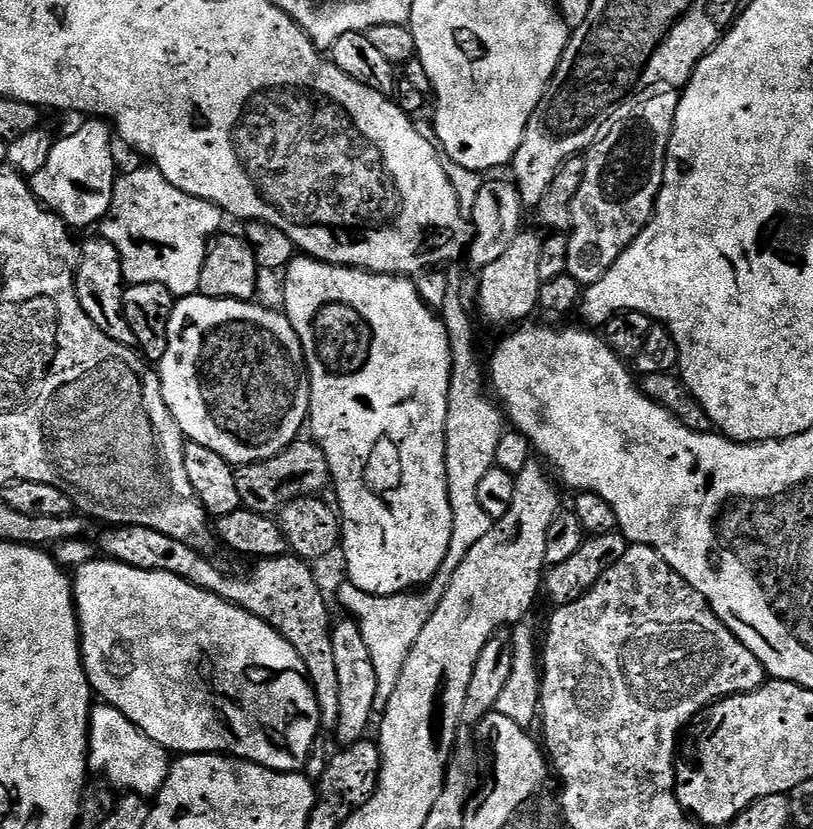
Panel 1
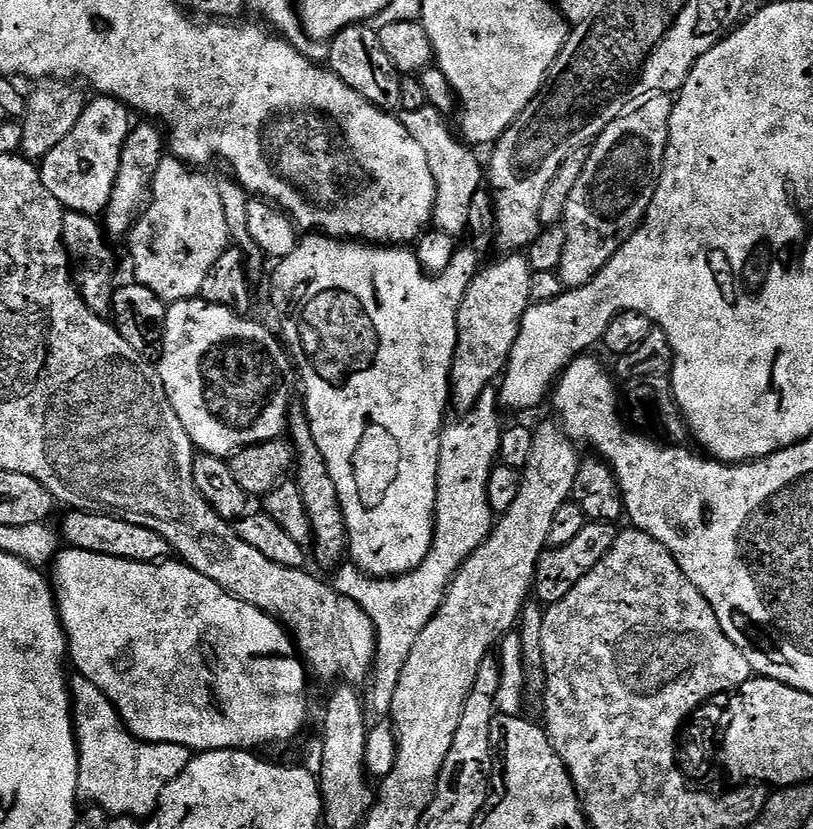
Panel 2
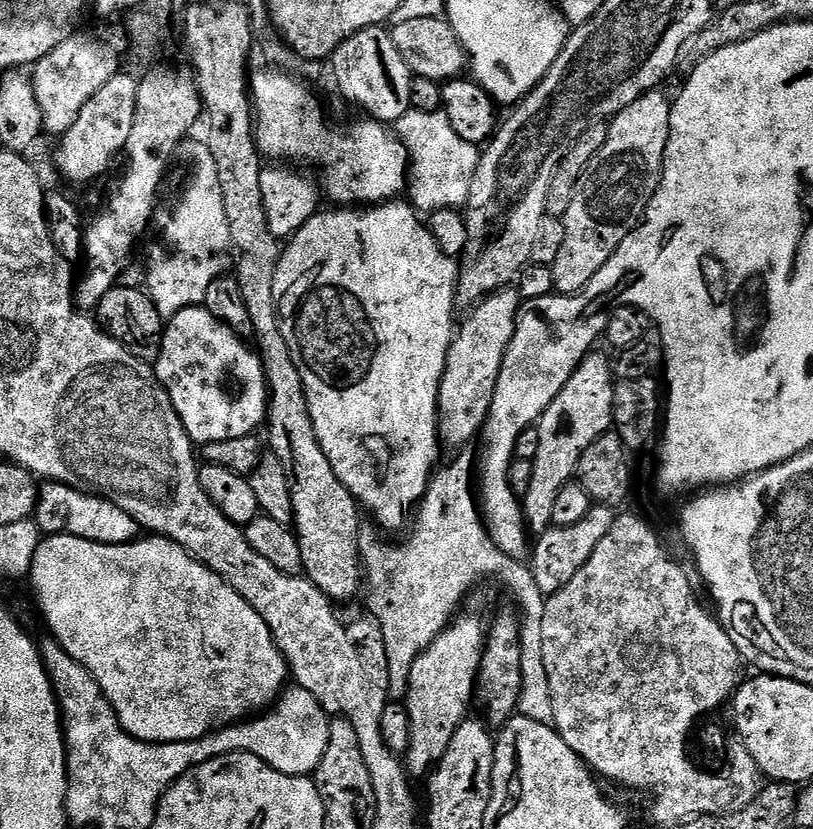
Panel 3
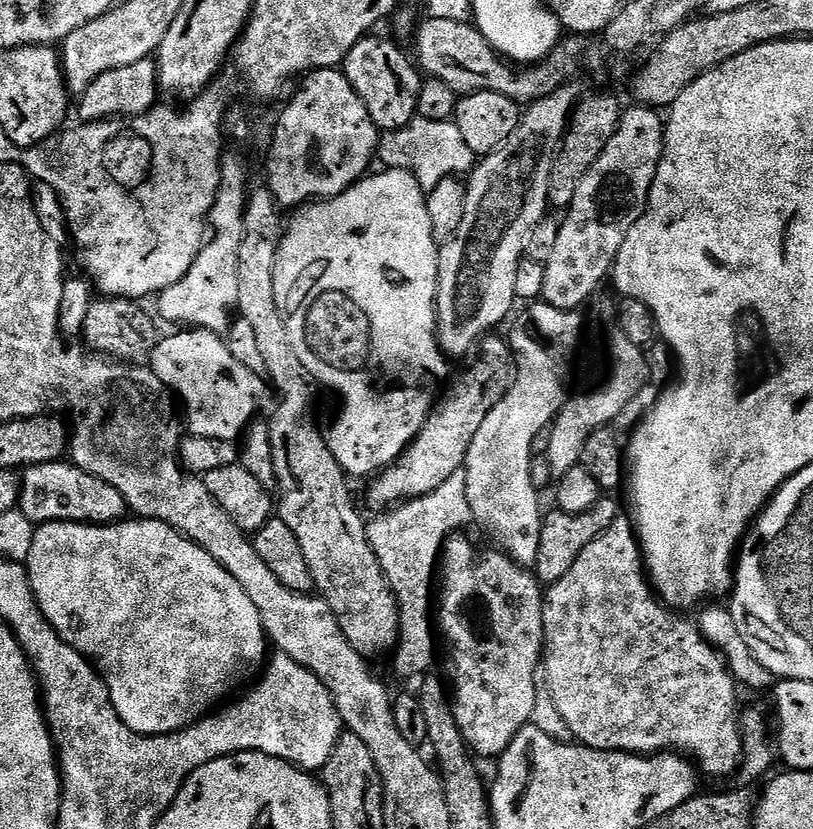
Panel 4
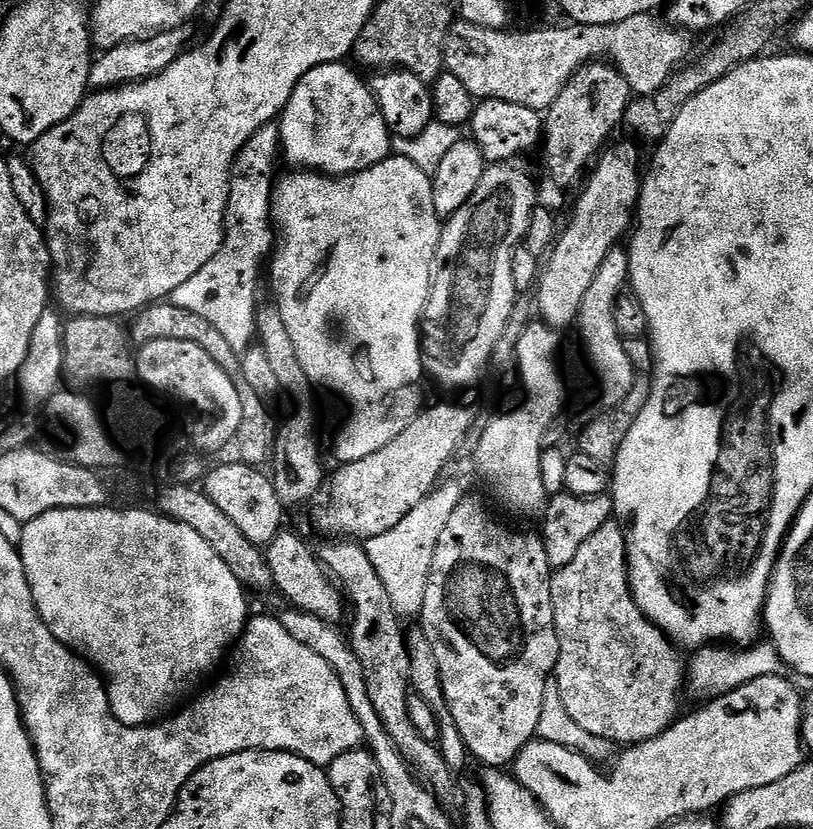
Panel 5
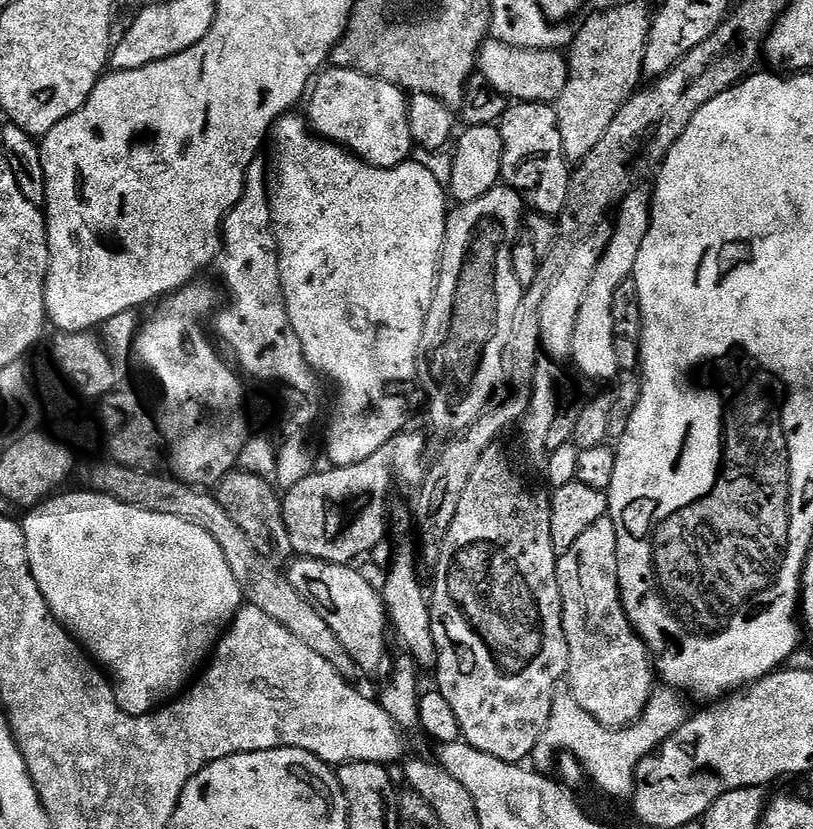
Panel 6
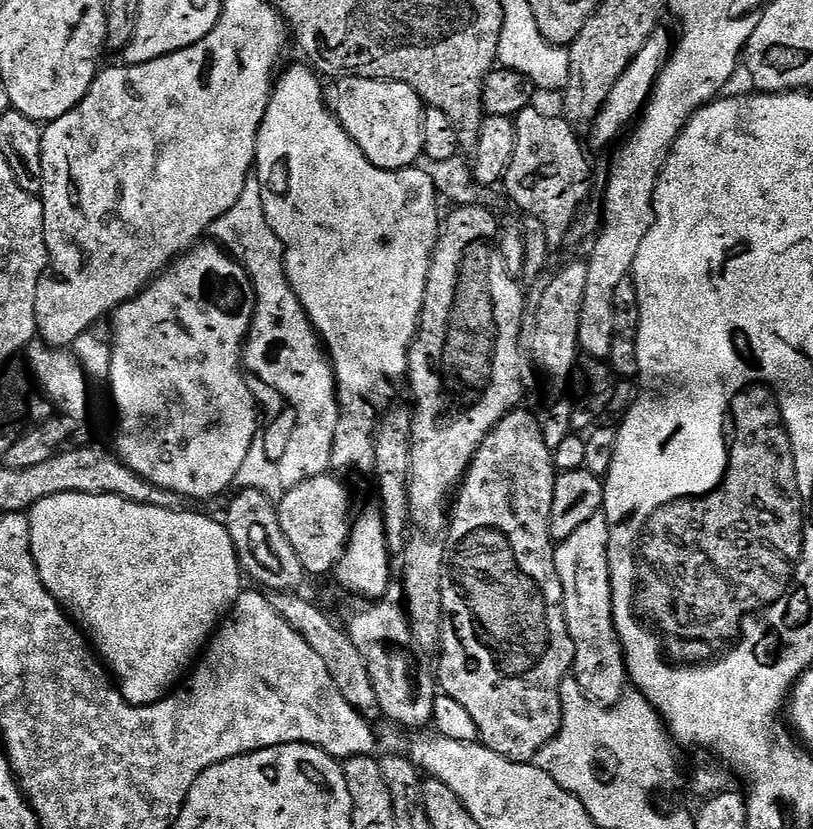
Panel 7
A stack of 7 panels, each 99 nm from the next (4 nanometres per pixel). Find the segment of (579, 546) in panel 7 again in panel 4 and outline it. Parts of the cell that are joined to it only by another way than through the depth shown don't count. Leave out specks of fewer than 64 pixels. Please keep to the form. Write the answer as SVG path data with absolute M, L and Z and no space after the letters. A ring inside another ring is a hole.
M627 515L619 516L582 554L578 554L578 562L570 566L566 578L547 589L544 597L544 658L542 672L550 694L554 698L554 706L558 706L558 714L572 731L573 737L585 748L597 748L603 752L635 752L637 754L659 754L673 751L677 754L690 754L698 765L699 771L708 776L728 776L735 773L742 763L744 754L744 737L738 723L736 712L736 688L738 681L728 669L728 661L724 653L713 648L709 640L705 640L699 627L688 620L679 620L675 611L669 610L658 599L644 566L644 557L640 551L640 541L636 535L633 521Z

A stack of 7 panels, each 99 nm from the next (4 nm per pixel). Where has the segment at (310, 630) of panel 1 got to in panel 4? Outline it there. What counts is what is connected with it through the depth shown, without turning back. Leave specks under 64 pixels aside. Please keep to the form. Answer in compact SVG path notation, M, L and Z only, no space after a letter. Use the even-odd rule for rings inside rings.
M49 458L42 464L31 464L23 469L18 511L26 514L33 526L39 526L59 520L75 524L115 524L125 519L130 509L126 498L122 498L110 482L102 482L102 478L71 462L63 464L60 458Z

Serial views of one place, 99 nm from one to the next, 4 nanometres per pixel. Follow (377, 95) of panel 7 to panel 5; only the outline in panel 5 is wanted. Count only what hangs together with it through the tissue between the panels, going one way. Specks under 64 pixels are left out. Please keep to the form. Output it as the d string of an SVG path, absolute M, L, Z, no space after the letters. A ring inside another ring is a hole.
M347 63L323 64L298 82L278 117L280 128L280 147L282 156L292 163L296 170L318 172L326 176L355 176L358 172L371 172L389 159L394 152L394 137L382 118L382 110L374 98L369 81L363 80L356 72L347 68Z

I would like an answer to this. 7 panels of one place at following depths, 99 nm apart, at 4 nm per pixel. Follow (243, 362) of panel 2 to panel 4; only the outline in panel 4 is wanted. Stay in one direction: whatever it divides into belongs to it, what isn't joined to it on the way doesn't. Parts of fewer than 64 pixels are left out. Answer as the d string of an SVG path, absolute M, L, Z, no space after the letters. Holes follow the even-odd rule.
M200 327L180 331L177 336L168 336L165 340L163 337L159 341L159 355L154 363L156 375L165 389L171 390L177 397L206 401L206 412L196 412L190 418L187 431L191 435L239 441L257 419L256 407L260 404L265 381L258 374L246 370L244 363L229 350L223 335Z

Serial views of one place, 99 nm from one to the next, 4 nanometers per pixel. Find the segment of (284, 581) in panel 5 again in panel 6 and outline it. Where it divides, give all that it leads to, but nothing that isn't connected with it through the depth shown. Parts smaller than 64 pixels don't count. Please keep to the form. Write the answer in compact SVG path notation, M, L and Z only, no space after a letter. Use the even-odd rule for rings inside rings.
M297 555L288 566L286 575L290 586L294 586L294 590L298 590L298 594L326 618L326 626L330 626L342 646L346 646L357 669L363 675L365 672L373 676L377 682L383 681L392 670L394 656L388 653L390 619L381 589L377 585L375 588L351 563L335 564Z

